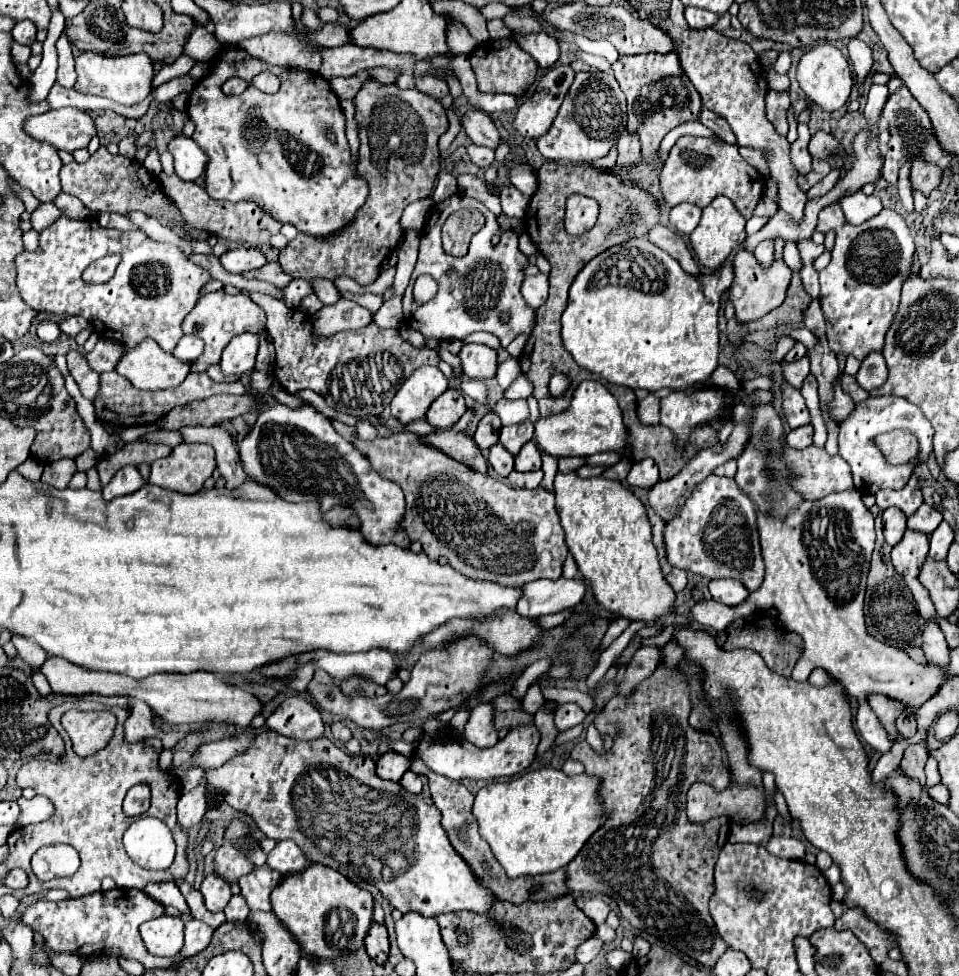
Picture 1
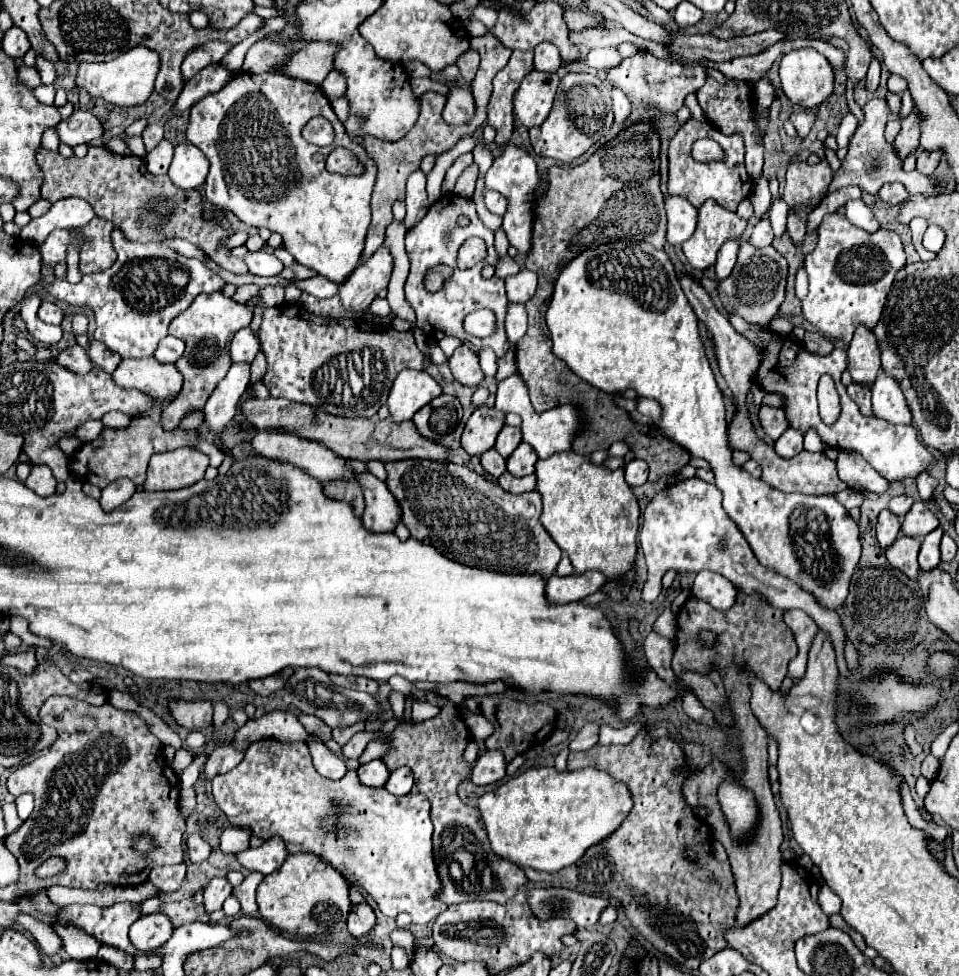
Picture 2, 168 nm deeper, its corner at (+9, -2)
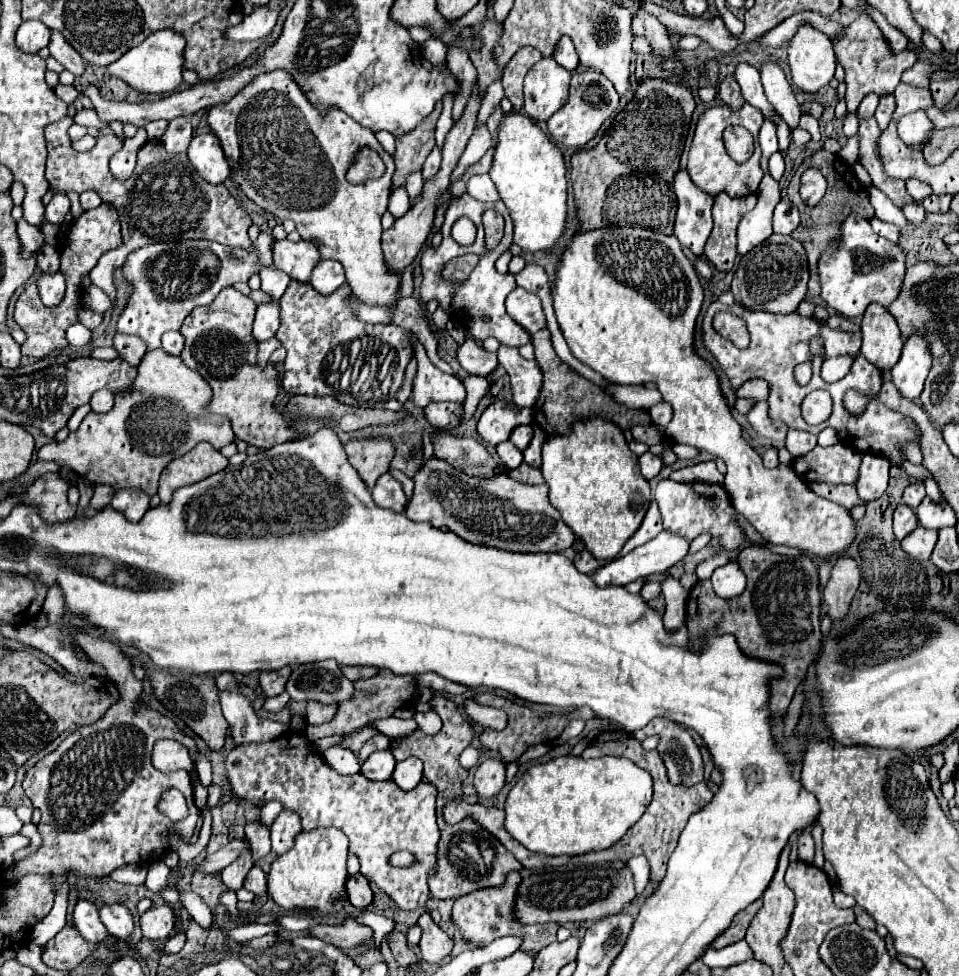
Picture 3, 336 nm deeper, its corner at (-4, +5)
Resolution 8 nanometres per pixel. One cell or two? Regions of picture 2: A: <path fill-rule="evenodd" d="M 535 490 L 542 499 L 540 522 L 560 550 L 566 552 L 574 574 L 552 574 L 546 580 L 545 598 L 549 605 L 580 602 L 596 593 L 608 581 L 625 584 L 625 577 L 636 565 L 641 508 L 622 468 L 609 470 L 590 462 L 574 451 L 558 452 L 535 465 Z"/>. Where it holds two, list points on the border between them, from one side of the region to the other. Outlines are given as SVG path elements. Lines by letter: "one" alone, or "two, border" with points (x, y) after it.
A: two, border (574, 574), (588, 570), (597, 570), (608, 580)

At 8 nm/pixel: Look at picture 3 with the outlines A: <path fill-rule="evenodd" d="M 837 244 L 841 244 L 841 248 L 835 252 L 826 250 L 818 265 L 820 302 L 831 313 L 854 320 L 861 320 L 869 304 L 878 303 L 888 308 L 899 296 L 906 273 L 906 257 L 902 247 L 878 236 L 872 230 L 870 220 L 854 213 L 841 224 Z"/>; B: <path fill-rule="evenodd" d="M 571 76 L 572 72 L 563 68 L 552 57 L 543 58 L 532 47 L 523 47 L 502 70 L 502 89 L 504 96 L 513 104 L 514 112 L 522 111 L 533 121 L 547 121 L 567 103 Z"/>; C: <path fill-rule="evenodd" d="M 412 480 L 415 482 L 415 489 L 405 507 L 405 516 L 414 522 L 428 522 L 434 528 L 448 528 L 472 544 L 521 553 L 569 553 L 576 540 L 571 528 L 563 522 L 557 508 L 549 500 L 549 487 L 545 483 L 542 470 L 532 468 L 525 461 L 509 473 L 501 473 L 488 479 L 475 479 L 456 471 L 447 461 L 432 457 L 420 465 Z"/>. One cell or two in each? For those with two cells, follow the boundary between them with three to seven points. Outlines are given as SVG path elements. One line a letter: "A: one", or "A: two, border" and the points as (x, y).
A: one
B: two, border (542, 58), (524, 76), (522, 110)
C: two, border (508, 473), (513, 479), (523, 483), (544, 483)

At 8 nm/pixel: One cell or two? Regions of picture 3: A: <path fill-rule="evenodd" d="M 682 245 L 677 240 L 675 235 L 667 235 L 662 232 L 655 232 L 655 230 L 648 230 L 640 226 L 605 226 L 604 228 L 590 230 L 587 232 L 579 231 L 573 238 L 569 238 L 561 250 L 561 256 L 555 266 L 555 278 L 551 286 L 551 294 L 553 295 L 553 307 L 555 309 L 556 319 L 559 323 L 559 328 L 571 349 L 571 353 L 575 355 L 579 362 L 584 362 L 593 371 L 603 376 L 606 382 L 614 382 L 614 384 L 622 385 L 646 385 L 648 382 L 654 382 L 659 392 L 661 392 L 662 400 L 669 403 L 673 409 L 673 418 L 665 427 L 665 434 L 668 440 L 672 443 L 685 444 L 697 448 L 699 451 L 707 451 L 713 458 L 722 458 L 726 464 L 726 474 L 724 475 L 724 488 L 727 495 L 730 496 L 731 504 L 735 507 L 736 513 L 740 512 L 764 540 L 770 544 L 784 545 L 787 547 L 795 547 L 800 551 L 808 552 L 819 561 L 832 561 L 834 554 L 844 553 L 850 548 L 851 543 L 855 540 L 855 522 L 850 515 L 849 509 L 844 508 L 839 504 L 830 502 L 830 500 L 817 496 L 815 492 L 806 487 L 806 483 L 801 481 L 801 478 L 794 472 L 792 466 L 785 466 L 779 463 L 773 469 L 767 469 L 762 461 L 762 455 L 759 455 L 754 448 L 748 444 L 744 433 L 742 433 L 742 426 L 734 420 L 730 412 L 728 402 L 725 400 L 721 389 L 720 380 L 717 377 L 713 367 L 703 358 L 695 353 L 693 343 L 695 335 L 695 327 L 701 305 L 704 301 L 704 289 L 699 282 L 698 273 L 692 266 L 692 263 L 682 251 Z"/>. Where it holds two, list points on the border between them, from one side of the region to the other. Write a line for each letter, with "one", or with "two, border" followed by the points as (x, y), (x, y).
A: one

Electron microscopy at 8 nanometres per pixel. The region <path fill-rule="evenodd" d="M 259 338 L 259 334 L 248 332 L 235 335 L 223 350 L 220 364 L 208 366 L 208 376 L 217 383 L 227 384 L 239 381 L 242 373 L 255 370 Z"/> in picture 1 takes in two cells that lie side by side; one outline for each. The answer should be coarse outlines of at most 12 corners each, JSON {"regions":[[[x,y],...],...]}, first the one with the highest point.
{"regions":[[[259,334],[235,335],[223,350],[221,371],[255,370]],[[220,364],[208,366],[206,373],[213,381],[221,384],[237,382],[239,374],[226,376]]]}

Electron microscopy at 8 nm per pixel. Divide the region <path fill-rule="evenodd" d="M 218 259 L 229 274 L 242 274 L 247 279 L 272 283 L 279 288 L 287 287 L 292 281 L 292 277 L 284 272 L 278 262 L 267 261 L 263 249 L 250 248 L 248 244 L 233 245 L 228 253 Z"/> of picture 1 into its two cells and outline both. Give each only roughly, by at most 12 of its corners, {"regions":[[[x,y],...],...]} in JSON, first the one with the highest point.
{"regions":[[[233,245],[218,259],[229,274],[268,265],[265,251]],[[278,262],[246,271],[250,280],[287,287],[292,277]]]}

